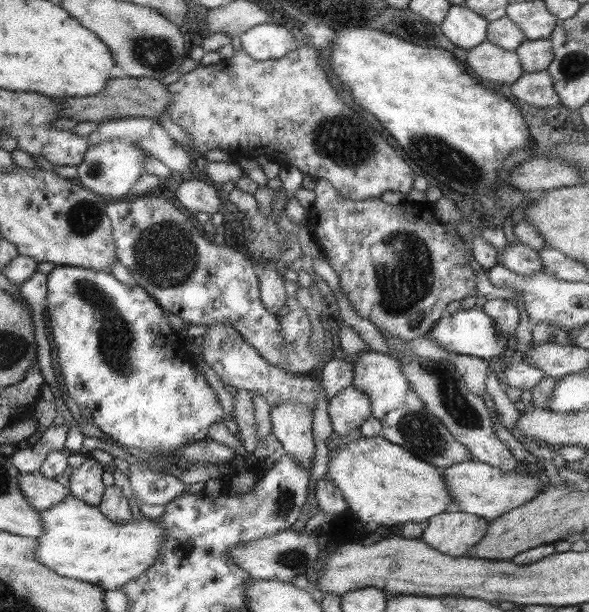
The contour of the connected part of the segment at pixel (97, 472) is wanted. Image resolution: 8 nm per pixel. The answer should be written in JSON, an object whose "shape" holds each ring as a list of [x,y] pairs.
{"shape":[[[85,459],[78,468],[71,471],[68,477],[66,486],[69,489],[69,495],[73,495],[86,505],[97,506],[105,490],[100,480],[102,472],[103,469],[98,463],[94,463],[92,459]]]}

